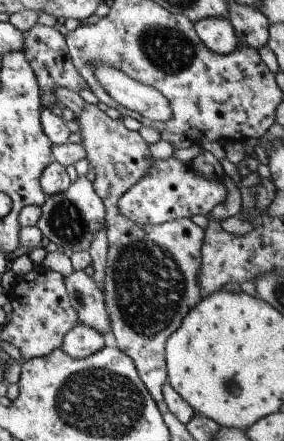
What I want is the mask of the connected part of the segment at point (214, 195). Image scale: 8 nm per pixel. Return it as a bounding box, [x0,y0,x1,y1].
[117,153,226,226]

